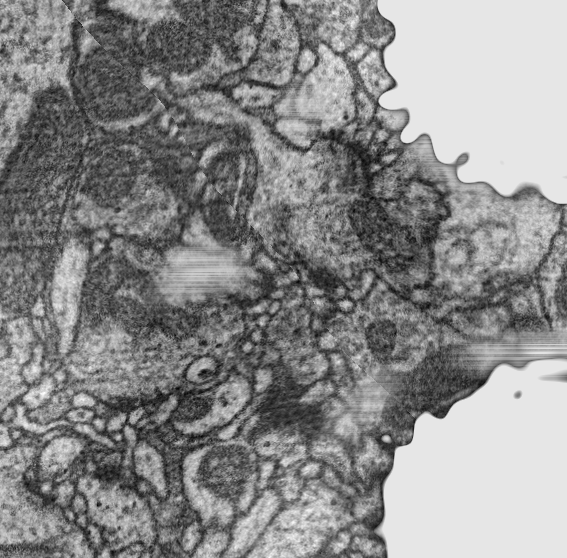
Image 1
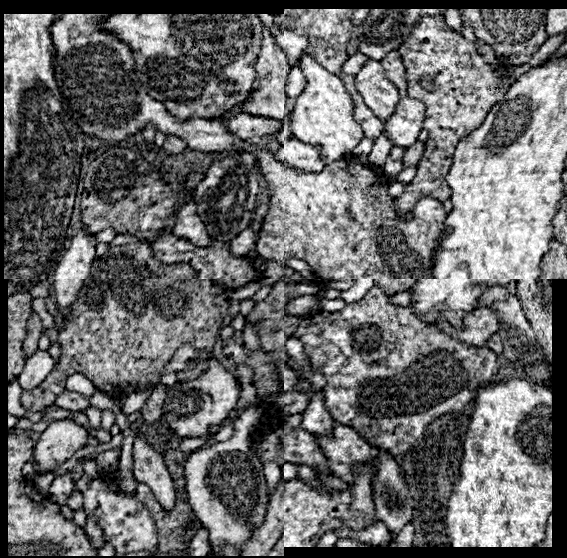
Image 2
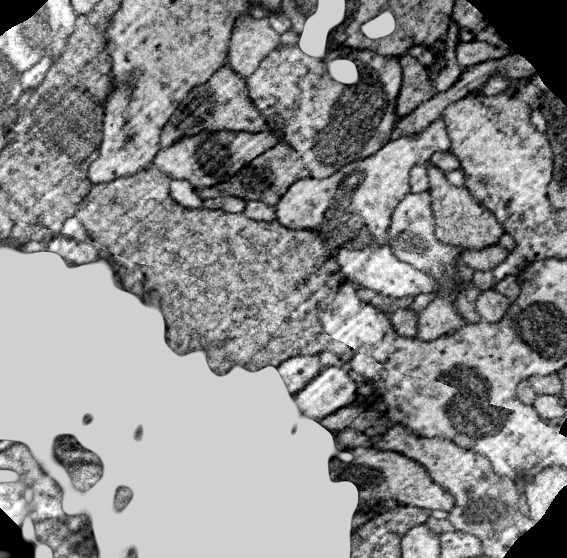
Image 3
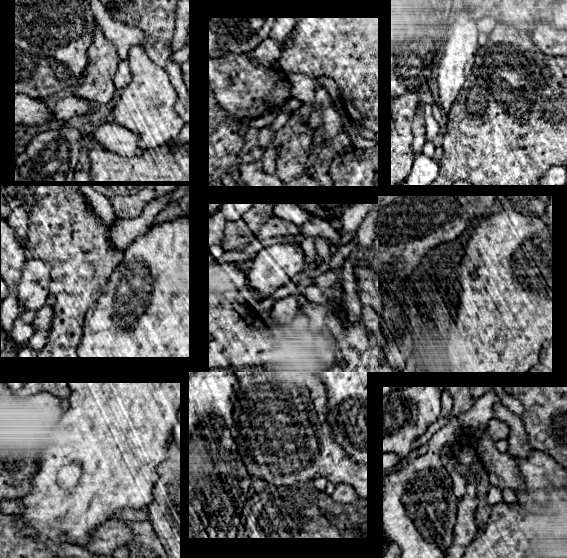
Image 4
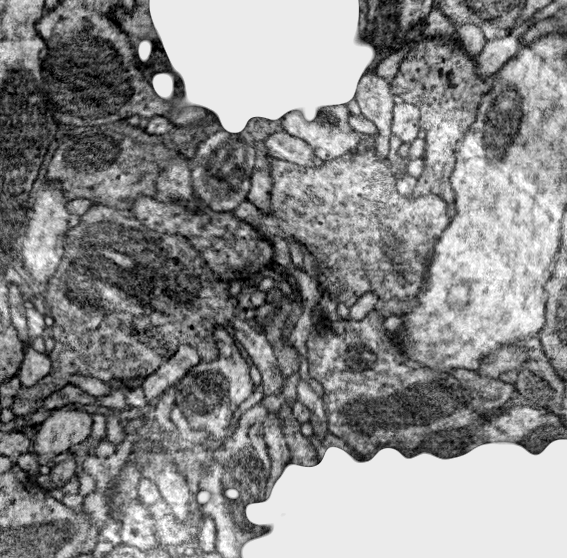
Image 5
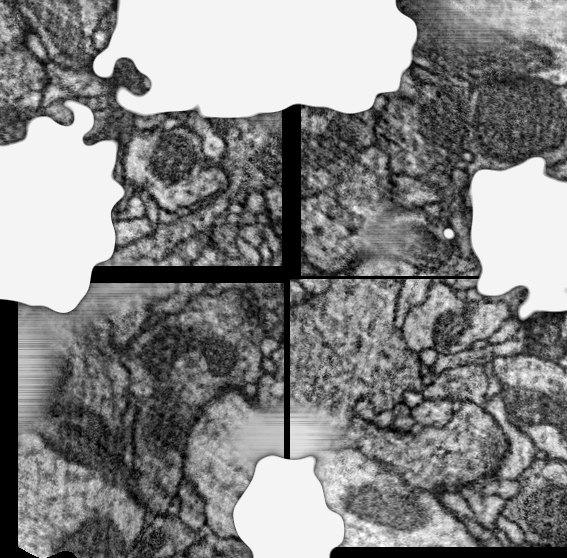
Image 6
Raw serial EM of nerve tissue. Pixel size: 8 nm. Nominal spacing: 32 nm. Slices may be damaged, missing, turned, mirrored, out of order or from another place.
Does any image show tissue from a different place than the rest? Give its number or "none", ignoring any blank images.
3

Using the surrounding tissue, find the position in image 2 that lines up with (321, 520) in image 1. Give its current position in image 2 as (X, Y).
(304, 527)

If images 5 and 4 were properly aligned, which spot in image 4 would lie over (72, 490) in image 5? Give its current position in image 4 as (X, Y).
(300, 322)

